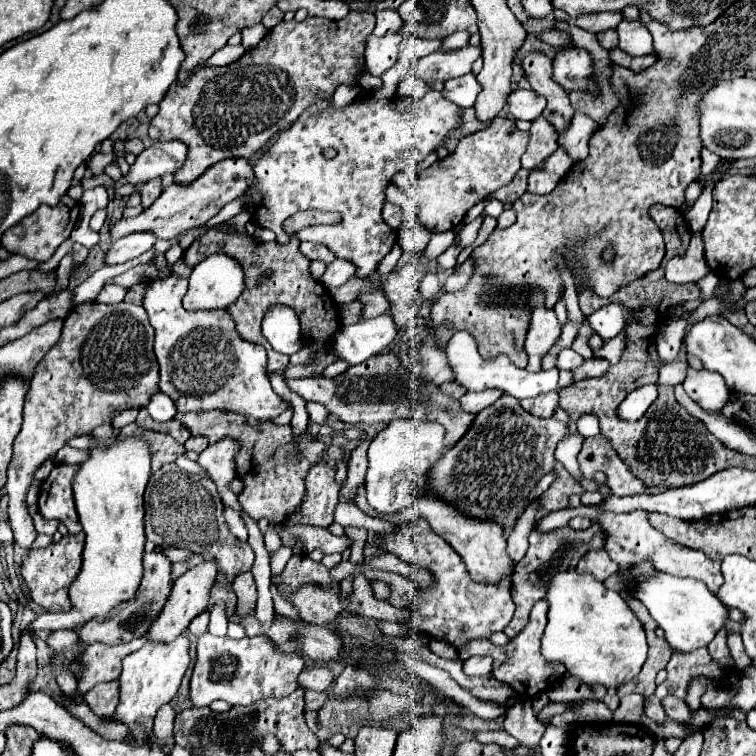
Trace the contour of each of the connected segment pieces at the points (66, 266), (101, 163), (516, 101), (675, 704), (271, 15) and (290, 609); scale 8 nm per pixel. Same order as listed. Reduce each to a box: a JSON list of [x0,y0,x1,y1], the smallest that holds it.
[[54,254,73,295],[88,152,116,176],[506,90,546,120],[662,696,690,722],[262,8,284,30],[270,585,300,620]]

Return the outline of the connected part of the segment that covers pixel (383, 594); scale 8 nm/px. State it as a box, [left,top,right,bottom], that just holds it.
[370,580,390,600]

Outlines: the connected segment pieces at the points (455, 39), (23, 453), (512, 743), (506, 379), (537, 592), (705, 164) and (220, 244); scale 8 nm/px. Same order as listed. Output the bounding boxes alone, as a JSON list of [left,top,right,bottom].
[[442,32,470,52],[4,302,158,548],[476,730,518,750],[446,330,558,400],[504,522,606,638],[700,150,722,178],[184,210,340,379]]

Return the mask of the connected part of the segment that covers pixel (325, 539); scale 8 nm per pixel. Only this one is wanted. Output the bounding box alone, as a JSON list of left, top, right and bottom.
[274,524,352,554]

